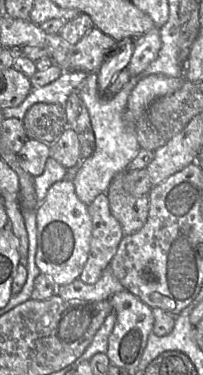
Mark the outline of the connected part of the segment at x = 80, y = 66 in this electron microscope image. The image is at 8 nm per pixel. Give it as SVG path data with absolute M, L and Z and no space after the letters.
M92 28L76 44L69 46L67 55L67 70L85 73L97 73L102 64L112 57L117 41L100 29Z

